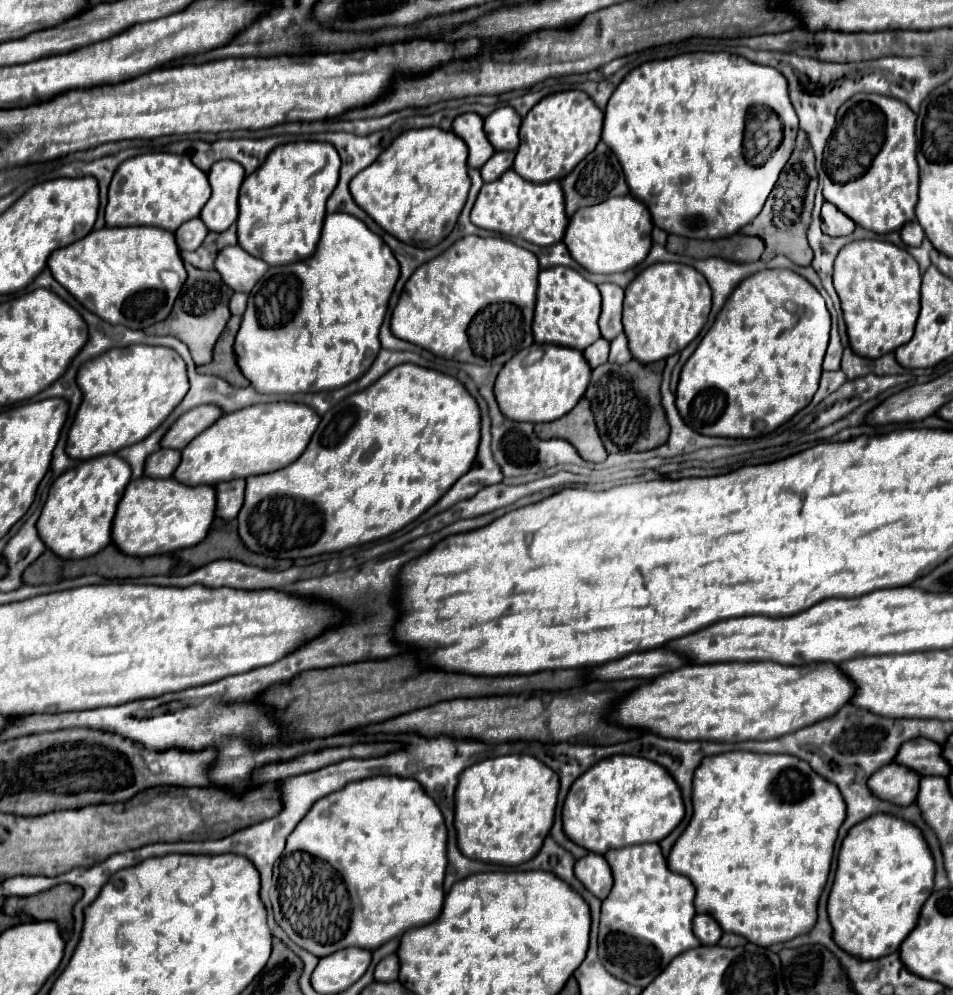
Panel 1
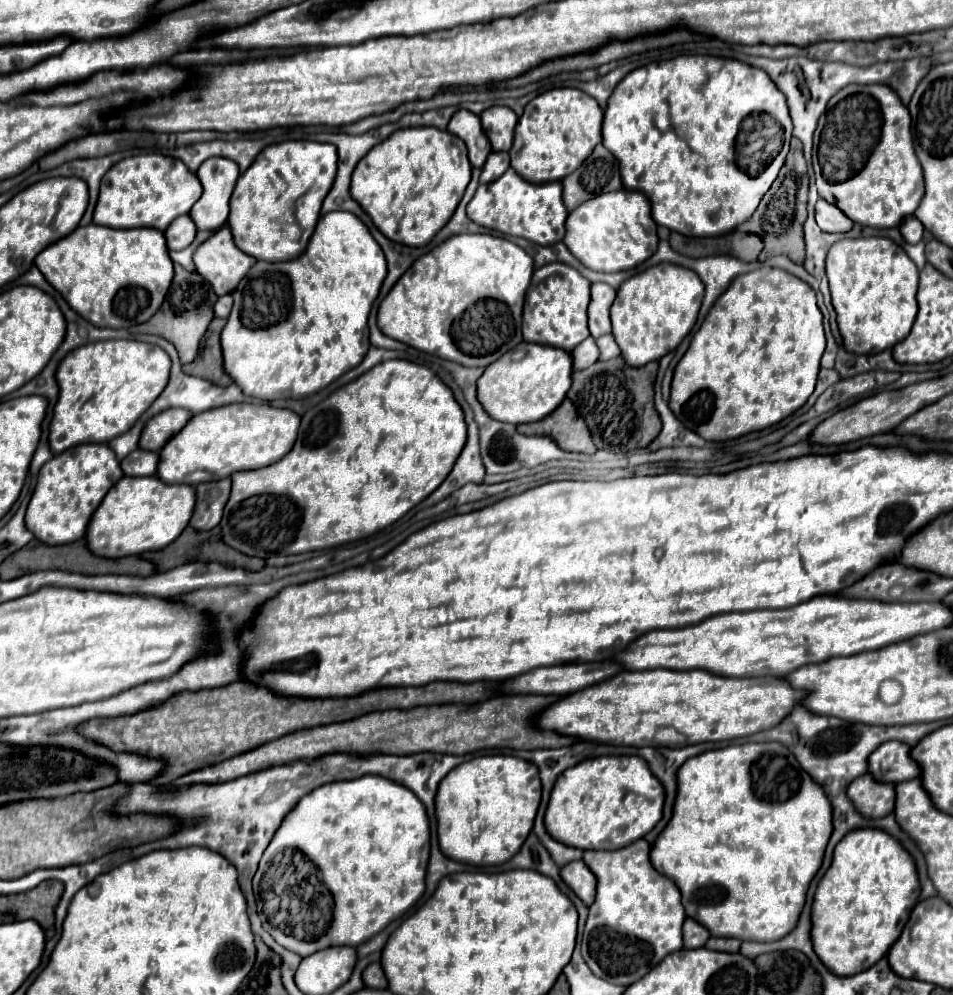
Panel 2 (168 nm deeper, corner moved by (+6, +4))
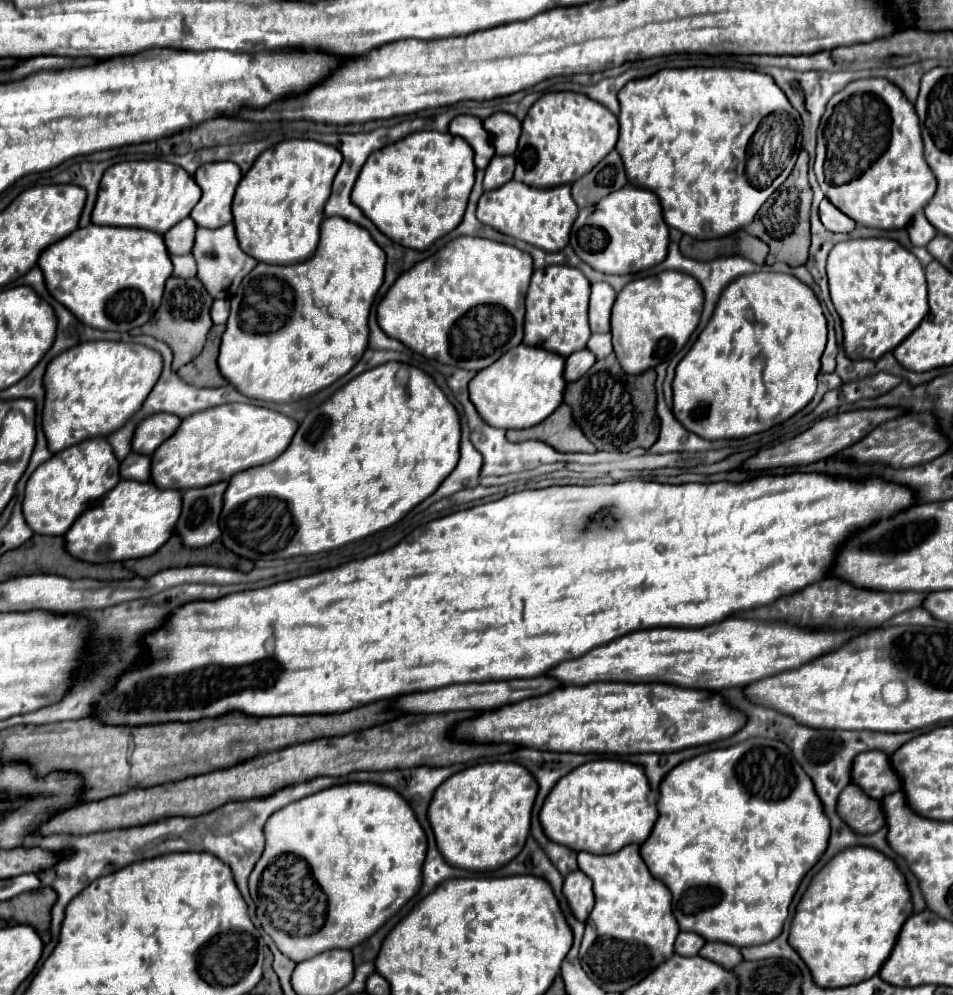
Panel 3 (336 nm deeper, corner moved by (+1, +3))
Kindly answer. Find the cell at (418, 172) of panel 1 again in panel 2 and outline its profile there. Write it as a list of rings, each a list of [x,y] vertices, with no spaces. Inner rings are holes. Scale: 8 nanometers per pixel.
[[[403,128],[359,160],[351,180],[351,196],[365,208],[373,224],[393,242],[425,246],[449,222],[471,180],[465,144],[439,128]]]

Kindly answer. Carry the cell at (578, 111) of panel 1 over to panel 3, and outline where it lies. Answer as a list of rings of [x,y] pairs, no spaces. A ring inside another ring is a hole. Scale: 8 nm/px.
[[[572,91],[546,93],[522,121],[514,179],[530,187],[558,187],[574,183],[594,169],[616,145],[618,119],[598,101]]]

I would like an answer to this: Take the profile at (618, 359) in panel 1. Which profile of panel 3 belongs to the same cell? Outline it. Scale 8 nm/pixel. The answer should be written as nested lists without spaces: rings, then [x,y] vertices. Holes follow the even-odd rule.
[[[594,333],[586,347],[596,355],[596,359],[602,359],[608,353],[612,353],[612,335],[610,333]]]

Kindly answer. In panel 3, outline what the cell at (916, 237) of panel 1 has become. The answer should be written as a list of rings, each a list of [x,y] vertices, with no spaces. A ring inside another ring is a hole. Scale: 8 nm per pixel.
[[[922,211],[914,215],[914,219],[912,219],[910,225],[906,227],[906,231],[908,231],[912,243],[914,243],[914,245],[922,245],[922,247],[928,245],[928,243],[934,239],[934,235],[936,235],[936,229],[934,229],[932,223],[924,217]]]

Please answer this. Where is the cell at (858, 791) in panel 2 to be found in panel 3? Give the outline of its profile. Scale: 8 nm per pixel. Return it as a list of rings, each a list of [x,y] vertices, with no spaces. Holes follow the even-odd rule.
[[[852,783],[838,797],[838,815],[858,835],[876,833],[886,825],[880,801],[866,797],[860,787]]]

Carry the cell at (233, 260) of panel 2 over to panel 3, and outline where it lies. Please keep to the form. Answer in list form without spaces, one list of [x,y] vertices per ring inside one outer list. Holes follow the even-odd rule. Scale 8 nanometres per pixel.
[[[228,223],[224,227],[218,229],[196,229],[196,239],[194,239],[194,247],[192,247],[192,255],[196,259],[198,265],[198,279],[202,281],[204,289],[214,297],[214,299],[230,299],[240,281],[254,269],[254,265],[258,263],[254,257],[246,255],[236,239],[234,233],[234,223]]]

